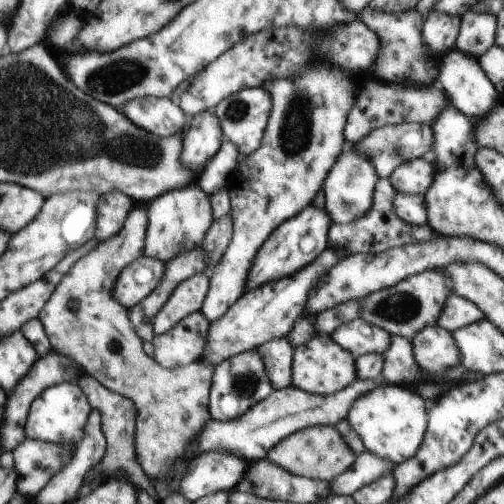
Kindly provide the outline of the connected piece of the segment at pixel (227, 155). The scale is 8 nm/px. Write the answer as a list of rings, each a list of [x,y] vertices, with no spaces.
[[[223,138],[218,152],[203,166],[197,185],[207,195],[216,194],[226,188],[226,182],[236,170],[236,165],[241,158],[240,150],[228,138]]]

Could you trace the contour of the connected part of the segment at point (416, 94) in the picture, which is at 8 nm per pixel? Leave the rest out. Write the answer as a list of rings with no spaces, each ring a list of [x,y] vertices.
[[[366,78],[353,109],[347,116],[345,138],[347,145],[360,142],[368,132],[386,125],[397,125],[403,122],[428,124],[432,126],[436,116],[453,103],[445,94],[442,86],[436,82],[428,88],[411,89],[400,84],[384,84],[374,78]]]

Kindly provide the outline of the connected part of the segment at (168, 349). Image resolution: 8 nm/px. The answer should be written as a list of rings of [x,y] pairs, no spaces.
[[[201,311],[189,314],[172,330],[155,335],[154,359],[164,368],[186,366],[200,359],[206,348],[210,323]]]

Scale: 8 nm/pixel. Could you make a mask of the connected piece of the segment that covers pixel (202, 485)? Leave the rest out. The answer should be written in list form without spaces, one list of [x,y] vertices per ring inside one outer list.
[[[224,450],[204,452],[188,462],[188,470],[180,480],[180,493],[193,503],[218,491],[232,492],[250,465],[248,460]]]

